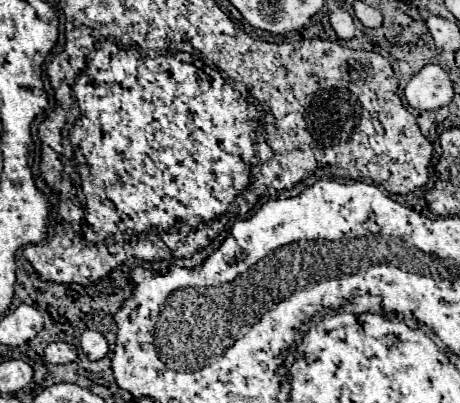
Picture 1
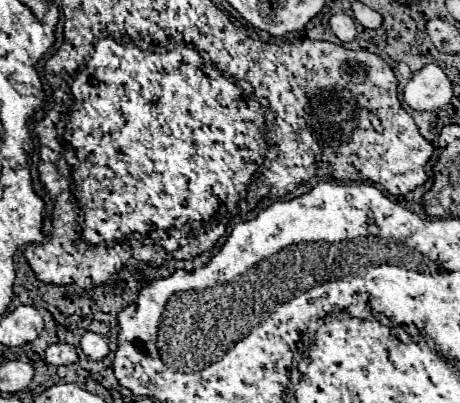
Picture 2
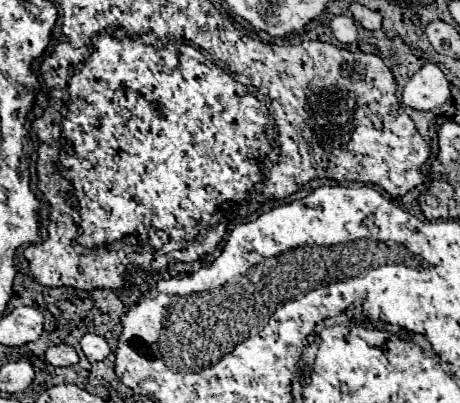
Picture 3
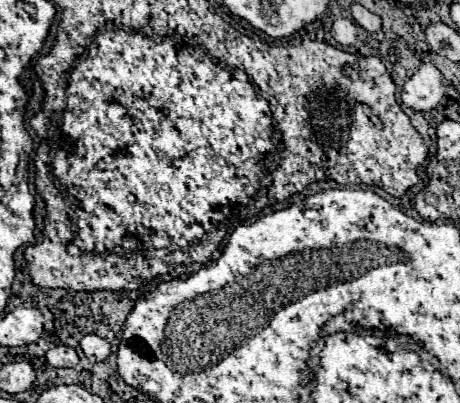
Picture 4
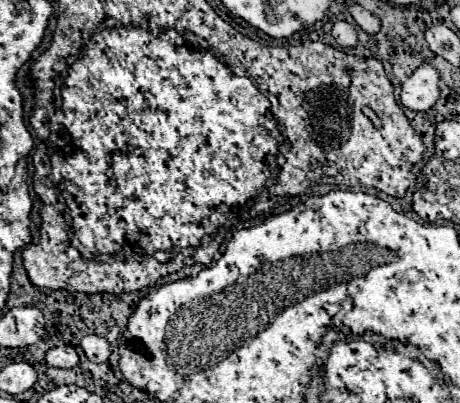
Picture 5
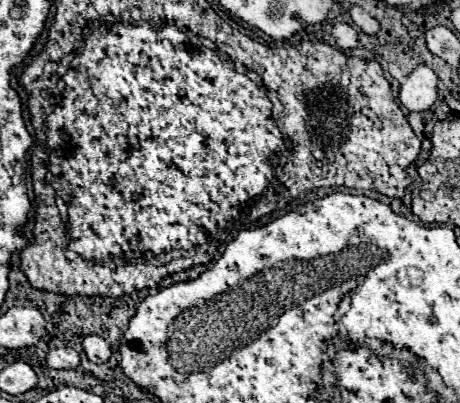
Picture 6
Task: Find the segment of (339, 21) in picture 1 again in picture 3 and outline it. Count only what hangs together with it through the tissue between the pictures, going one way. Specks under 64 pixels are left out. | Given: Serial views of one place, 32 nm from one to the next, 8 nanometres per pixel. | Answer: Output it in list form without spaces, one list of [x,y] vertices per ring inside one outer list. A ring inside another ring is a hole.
[[[340,14],[340,16],[334,16],[332,18],[332,22],[330,22],[330,28],[332,28],[332,32],[334,32],[334,36],[342,42],[342,44],[352,44],[352,42],[356,42],[356,24],[354,24],[354,20],[350,18],[350,16],[344,16],[344,14]]]

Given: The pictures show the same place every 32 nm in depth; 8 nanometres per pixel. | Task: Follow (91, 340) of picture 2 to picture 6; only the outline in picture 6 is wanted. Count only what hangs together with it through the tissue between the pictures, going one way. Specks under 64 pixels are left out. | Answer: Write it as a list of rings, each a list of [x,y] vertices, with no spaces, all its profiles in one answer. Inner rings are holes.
[[[86,336],[82,346],[84,346],[84,352],[86,352],[88,360],[96,362],[96,364],[106,362],[110,358],[110,354],[112,354],[110,352],[110,344],[100,336]]]

